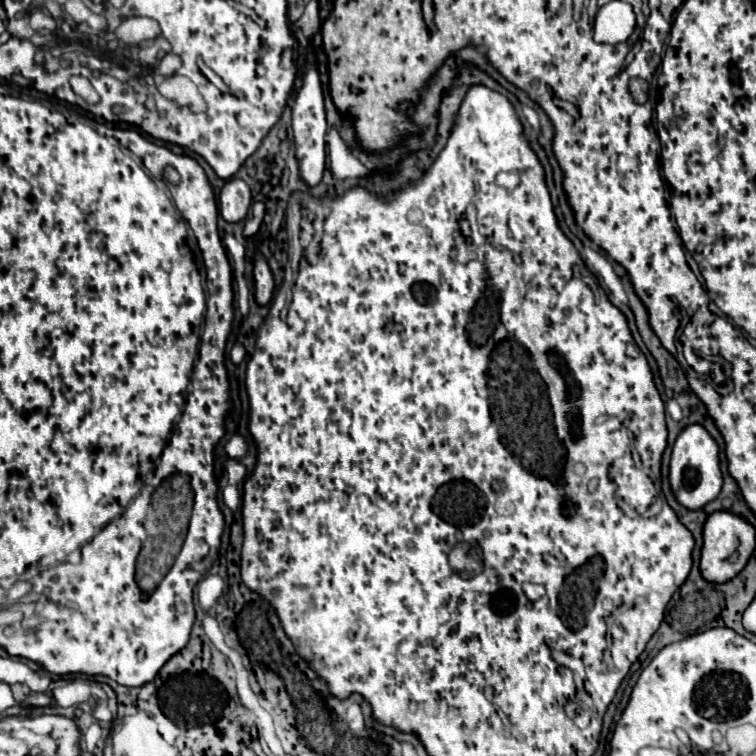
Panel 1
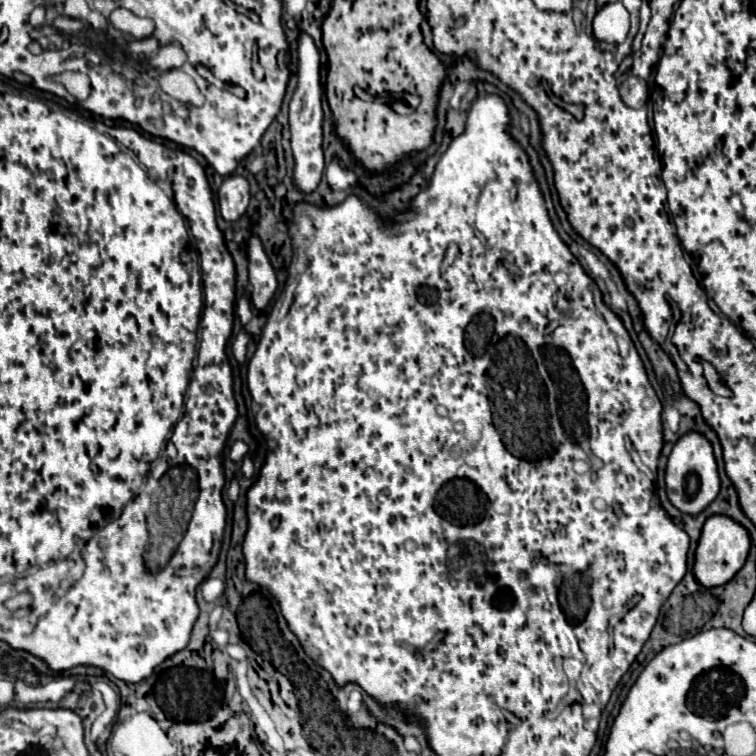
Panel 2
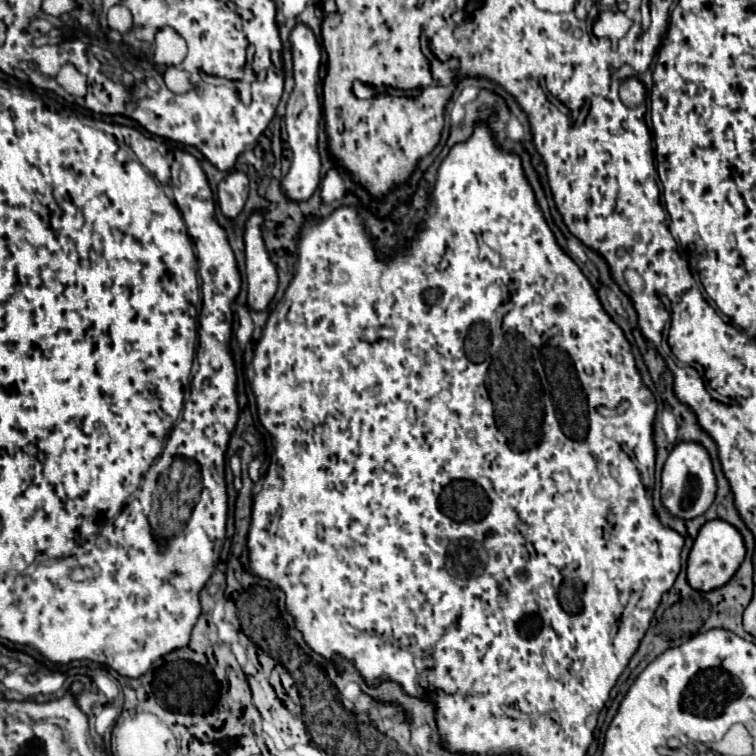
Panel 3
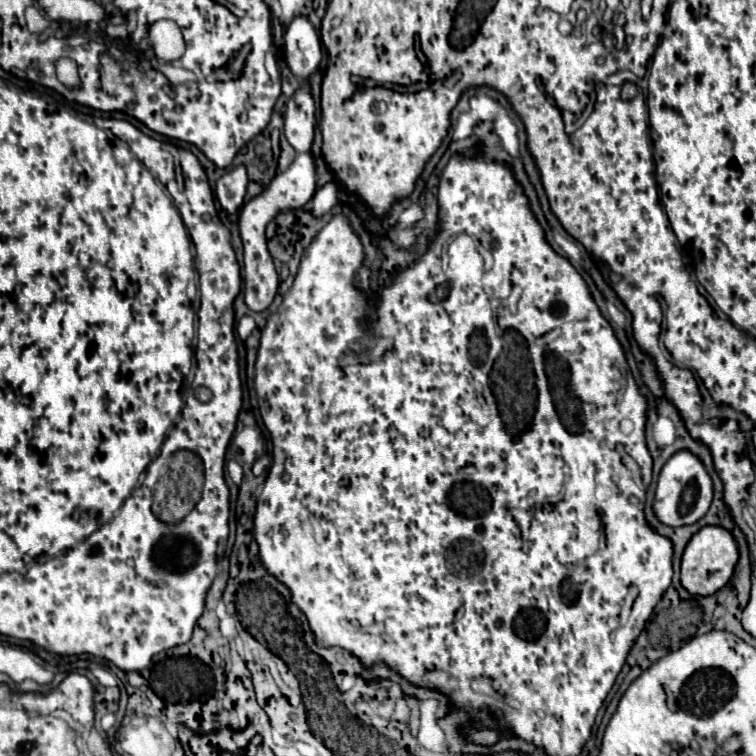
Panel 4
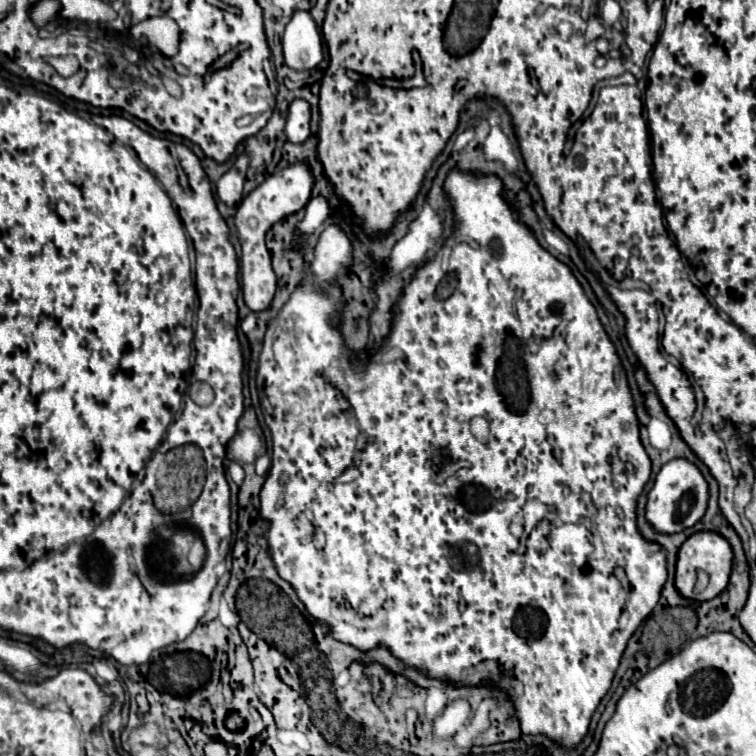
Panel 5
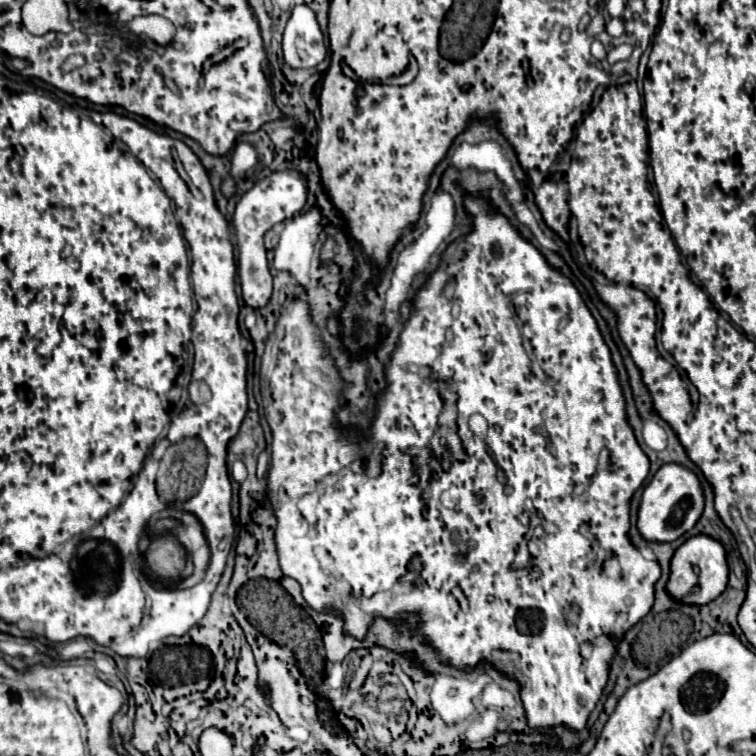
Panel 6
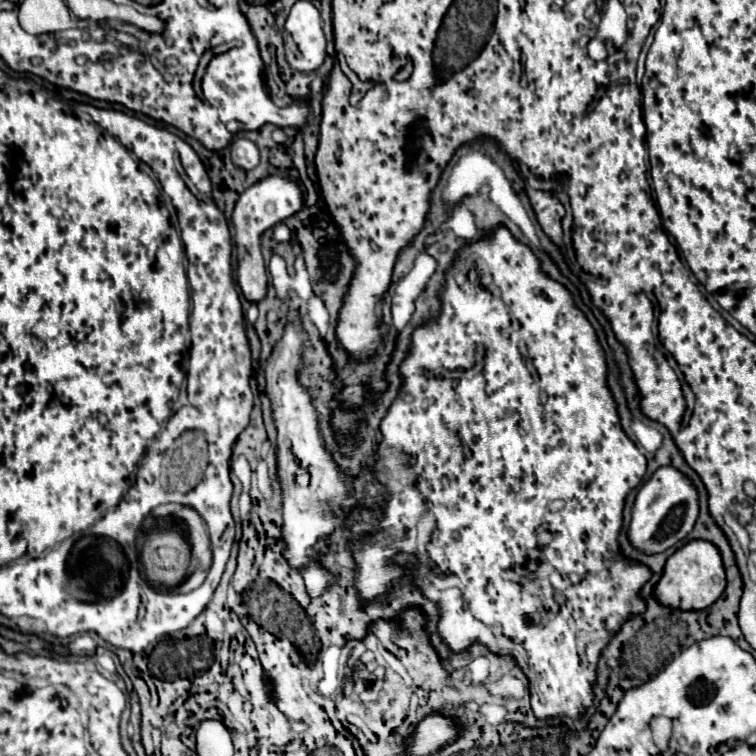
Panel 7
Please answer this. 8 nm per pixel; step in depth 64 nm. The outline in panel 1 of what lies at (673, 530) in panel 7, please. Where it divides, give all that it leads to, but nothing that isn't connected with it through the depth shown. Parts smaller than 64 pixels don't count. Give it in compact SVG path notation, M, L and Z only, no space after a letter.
M688 424L680 432L680 436L672 448L670 486L682 506L686 506L690 510L698 510L720 494L722 472L720 472L718 454L720 454L720 448L718 448L716 440L710 436L710 432L702 424Z

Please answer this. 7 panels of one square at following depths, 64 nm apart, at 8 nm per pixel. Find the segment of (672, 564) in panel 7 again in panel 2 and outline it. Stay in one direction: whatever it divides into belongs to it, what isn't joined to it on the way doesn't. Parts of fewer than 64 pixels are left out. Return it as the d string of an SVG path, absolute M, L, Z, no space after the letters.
M724 514L710 516L702 528L702 536L700 536L698 548L696 548L696 562L694 562L696 580L700 584L704 584L706 588L726 584L744 566L750 546L752 546L750 532L742 524L738 524L736 520L732 520L730 516L724 516Z

